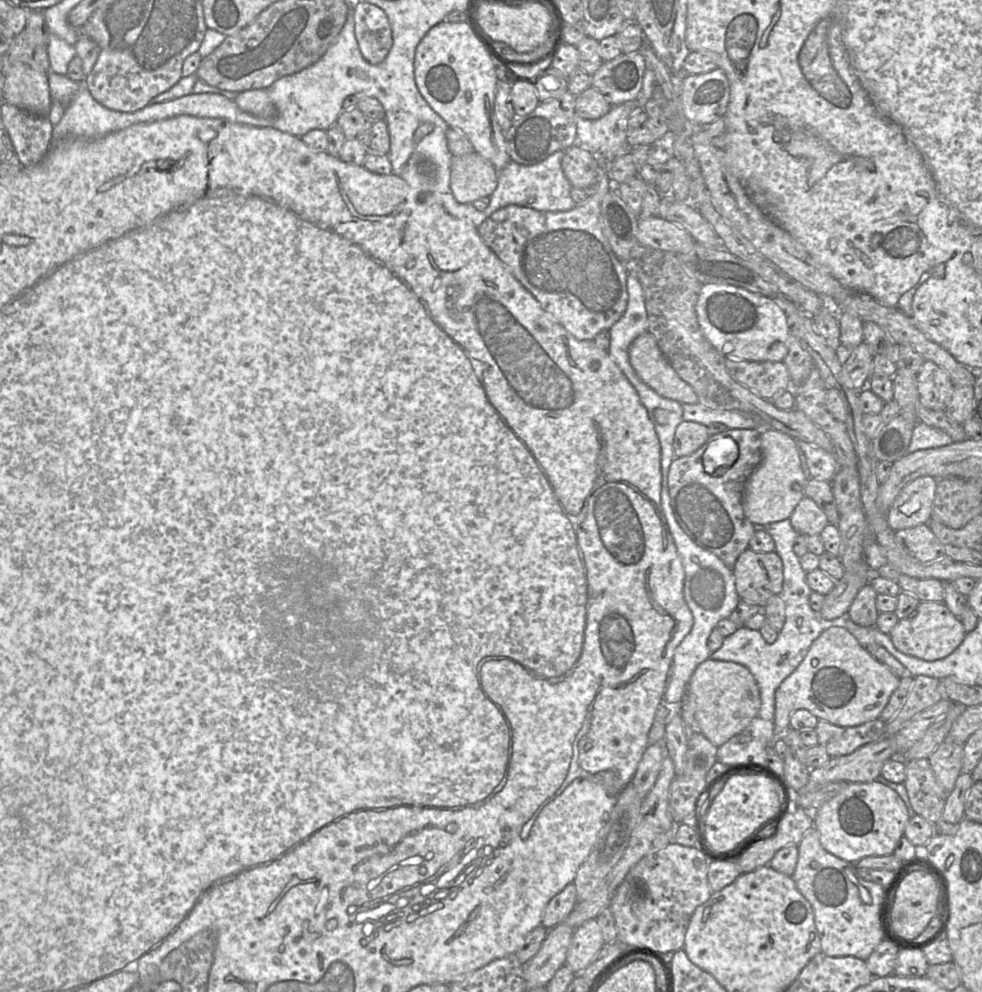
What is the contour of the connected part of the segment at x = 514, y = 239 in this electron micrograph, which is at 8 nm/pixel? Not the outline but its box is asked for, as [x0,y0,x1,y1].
[477,157,628,340]

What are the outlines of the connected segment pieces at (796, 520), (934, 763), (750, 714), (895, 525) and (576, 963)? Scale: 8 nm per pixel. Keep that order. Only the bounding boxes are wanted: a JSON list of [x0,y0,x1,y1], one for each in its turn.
[[789,496,829,535],[928,737,963,794],[686,658,761,747],[887,476,937,531],[565,918,604,974]]

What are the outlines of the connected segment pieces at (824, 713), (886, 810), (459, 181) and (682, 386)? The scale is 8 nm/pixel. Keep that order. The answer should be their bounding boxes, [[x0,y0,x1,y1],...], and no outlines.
[[774,626,900,738],[812,780,910,863],[450,152,499,203],[628,330,698,404]]

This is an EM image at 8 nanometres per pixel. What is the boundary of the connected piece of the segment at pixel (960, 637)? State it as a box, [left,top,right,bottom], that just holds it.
[889,601,966,661]

